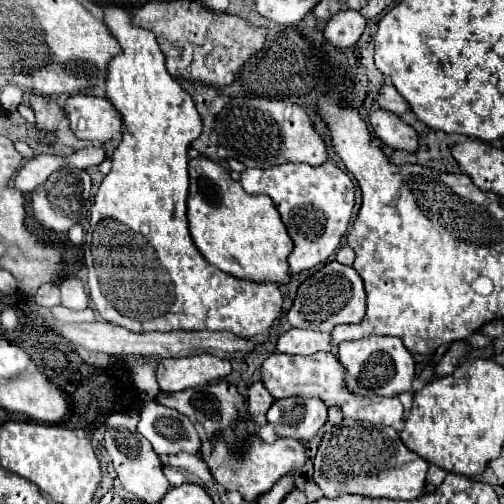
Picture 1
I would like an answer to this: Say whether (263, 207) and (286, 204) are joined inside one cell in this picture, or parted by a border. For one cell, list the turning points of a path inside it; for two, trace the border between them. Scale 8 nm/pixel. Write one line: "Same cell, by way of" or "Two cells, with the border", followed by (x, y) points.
Two cells, with the border (239, 181), (246, 193), (267, 195), (272, 199), (276, 209), (280, 212), (282, 221), (294, 242), (293, 251), (288, 257), (289, 270), (292, 275)

